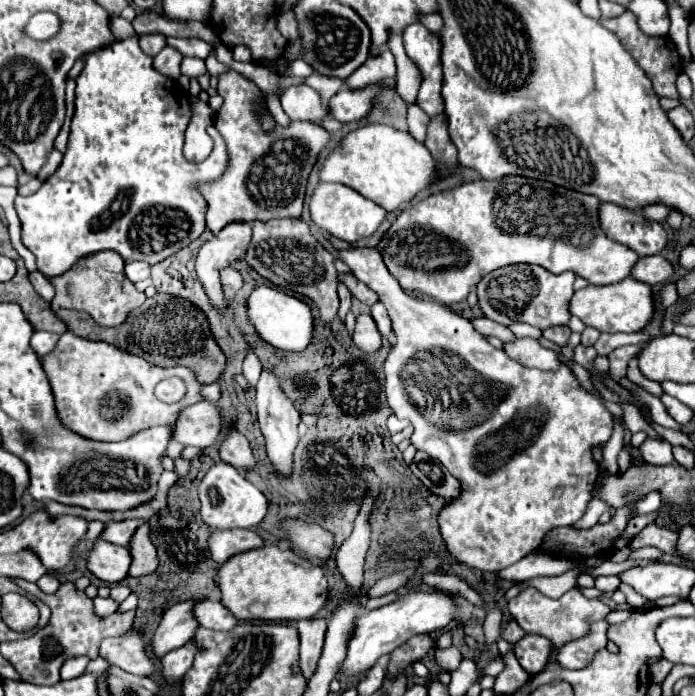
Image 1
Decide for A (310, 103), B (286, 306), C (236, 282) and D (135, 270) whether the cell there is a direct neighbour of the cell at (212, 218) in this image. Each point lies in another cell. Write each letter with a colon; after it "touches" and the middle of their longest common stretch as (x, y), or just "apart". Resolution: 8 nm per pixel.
A: touches (304, 120)
B: apart
C: apart
D: apart

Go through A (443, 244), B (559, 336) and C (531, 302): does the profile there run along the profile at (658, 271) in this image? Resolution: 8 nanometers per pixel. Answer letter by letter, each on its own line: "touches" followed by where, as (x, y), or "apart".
A: touches (633, 266)
B: apart
C: apart

